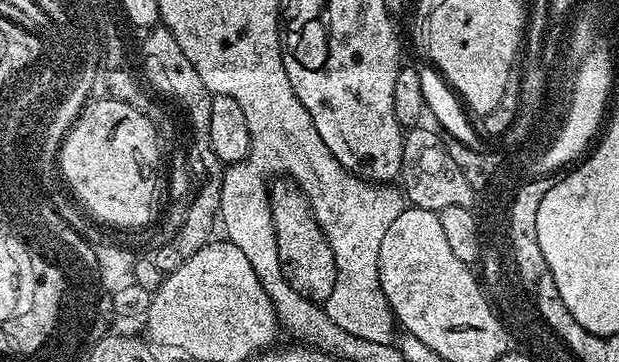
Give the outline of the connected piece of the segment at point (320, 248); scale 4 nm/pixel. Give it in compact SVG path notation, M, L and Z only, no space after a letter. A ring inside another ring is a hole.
M276 178L271 181L268 201L284 281L298 294L302 294L302 298L323 305L331 296L333 299L337 295L336 259L334 250L330 250L330 242L326 242L326 234L322 234L318 222L312 216L312 207L306 194L297 184Z

